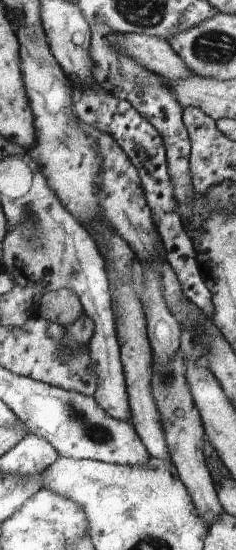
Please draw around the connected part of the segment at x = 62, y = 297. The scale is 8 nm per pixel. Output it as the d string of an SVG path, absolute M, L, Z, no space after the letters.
M70 289L50 291L39 301L38 315L65 328L78 321L82 313L84 313L82 303Z

